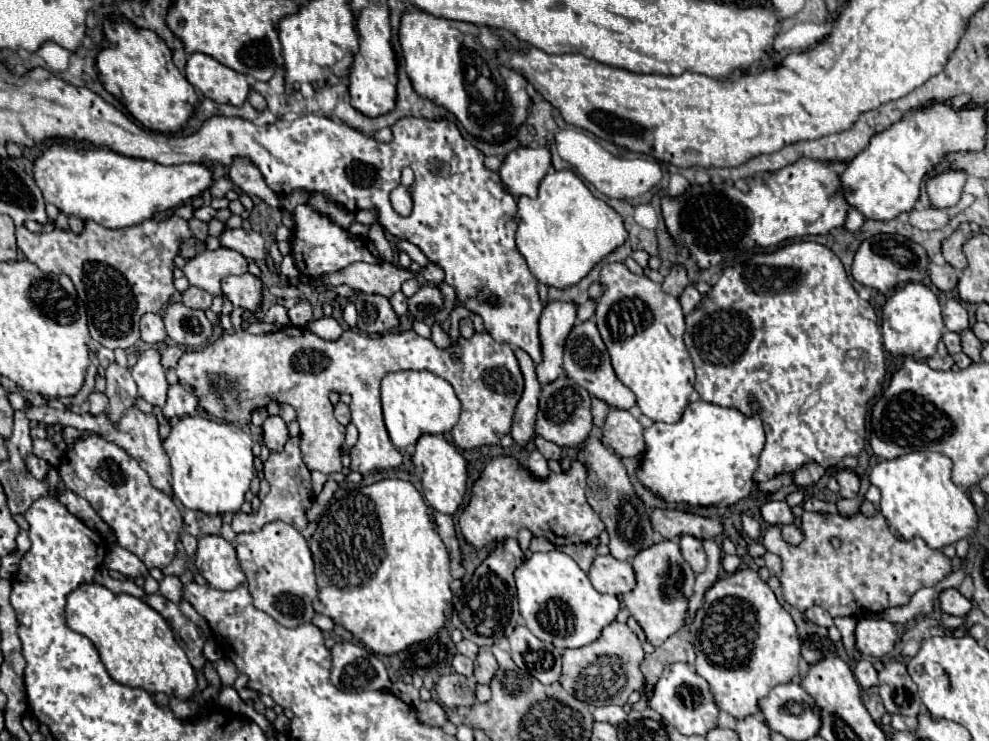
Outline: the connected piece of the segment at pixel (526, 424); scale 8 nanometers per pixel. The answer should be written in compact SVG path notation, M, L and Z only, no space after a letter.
M516 348L514 354L520 362L522 374L524 374L524 392L516 406L514 424L512 424L510 434L520 446L524 446L534 436L534 422L536 422L536 414L538 414L538 396L540 396L542 384L538 382L536 364L530 360L530 356L526 356L526 352L522 352L520 348Z

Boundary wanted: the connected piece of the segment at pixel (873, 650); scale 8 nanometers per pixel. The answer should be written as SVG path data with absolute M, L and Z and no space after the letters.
M860 618L856 626L856 648L868 656L888 654L898 640L896 626L882 618Z

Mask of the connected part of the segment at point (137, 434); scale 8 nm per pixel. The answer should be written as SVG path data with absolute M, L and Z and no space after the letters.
M32 406L26 410L28 419L31 421L38 421L40 424L60 424L60 426L74 426L78 430L86 430L86 432L92 432L104 440L110 440L114 444L118 444L122 450L126 450L134 460L138 460L138 464L148 472L152 484L166 492L166 494L172 494L172 488L170 488L170 462L168 462L168 456L162 448L162 438L158 434L158 420L154 414L144 414L138 410L138 406L130 406L126 410L126 414L118 420L118 422L112 422L108 418L108 412L102 412L102 414L90 414L90 412L82 412L82 414L74 414L74 412L68 412L68 410L56 410L56 408L50 408L50 406Z

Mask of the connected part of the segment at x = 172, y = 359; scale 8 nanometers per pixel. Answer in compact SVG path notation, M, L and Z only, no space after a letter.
M172 344L172 346L166 346L164 352L162 352L162 366L164 368L174 368L180 360L180 356L184 354L184 350L178 346L178 344Z

